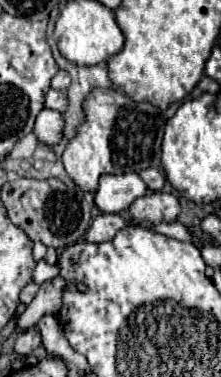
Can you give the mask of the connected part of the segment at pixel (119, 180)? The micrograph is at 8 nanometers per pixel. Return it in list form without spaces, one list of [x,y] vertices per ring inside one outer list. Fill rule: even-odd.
[[[104,173],[94,193],[94,203],[104,213],[120,213],[142,195],[146,195],[146,185],[138,177],[138,173],[124,173],[124,175]]]

